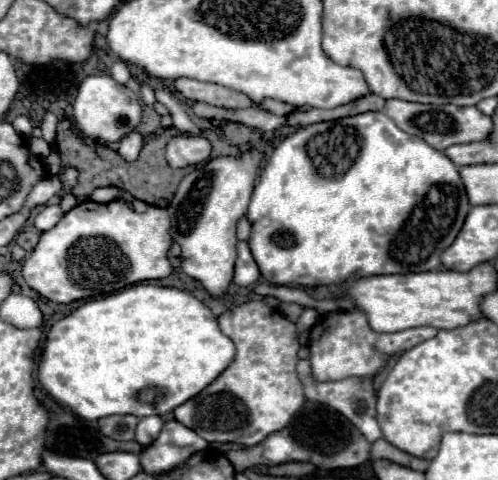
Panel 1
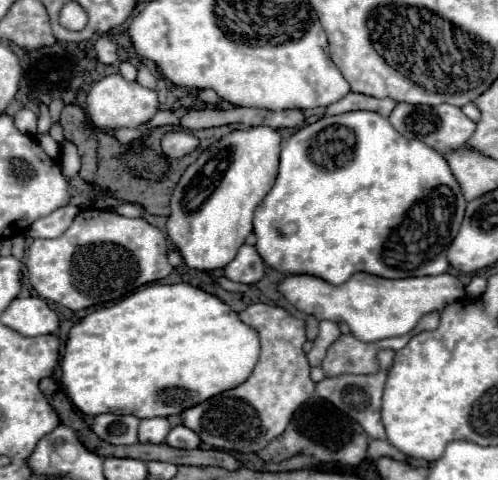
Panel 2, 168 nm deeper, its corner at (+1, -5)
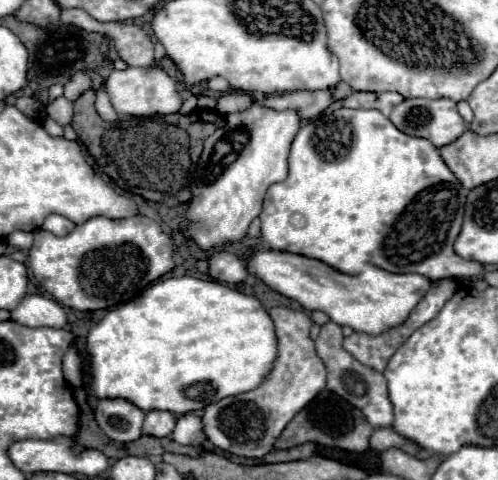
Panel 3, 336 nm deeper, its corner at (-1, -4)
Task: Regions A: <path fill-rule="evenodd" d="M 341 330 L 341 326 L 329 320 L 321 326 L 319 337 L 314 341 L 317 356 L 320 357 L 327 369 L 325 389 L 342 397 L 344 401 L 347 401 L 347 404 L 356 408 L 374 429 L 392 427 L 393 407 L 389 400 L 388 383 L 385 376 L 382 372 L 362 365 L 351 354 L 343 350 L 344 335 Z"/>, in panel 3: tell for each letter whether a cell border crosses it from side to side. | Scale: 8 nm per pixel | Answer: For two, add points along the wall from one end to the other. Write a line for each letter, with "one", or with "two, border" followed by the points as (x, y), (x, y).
A: one

